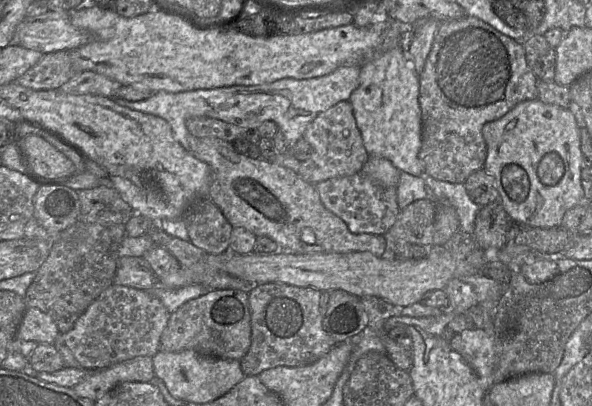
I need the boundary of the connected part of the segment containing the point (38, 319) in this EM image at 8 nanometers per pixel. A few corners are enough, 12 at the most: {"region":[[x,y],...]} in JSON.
{"region":[[26,309],[16,337],[38,344],[63,344],[51,316]]}

